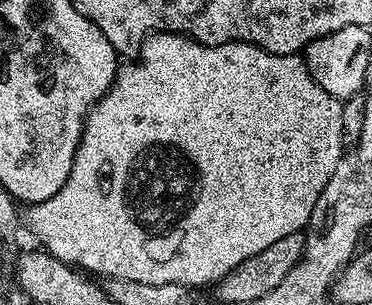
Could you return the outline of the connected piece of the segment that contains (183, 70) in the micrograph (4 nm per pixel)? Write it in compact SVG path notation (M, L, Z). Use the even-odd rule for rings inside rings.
M153 33L145 37L135 60L125 65L128 66L125 69L123 66L117 72L108 94L88 112L78 151L62 191L23 210L23 224L28 224L29 231L41 241L39 244L46 248L51 257L57 257L85 274L102 277L100 279L117 277L137 283L195 287L207 281L221 281L230 270L238 267L238 263L250 259L250 255L266 251L270 243L278 243L278 239L299 233L307 226L310 211L314 211L314 203L318 203L322 187L326 187L330 175L334 175L334 167L338 167L346 146L343 143L341 98L322 91L322 87L314 83L303 56L295 53L274 55L253 45L251 41L203 45L182 33Z

